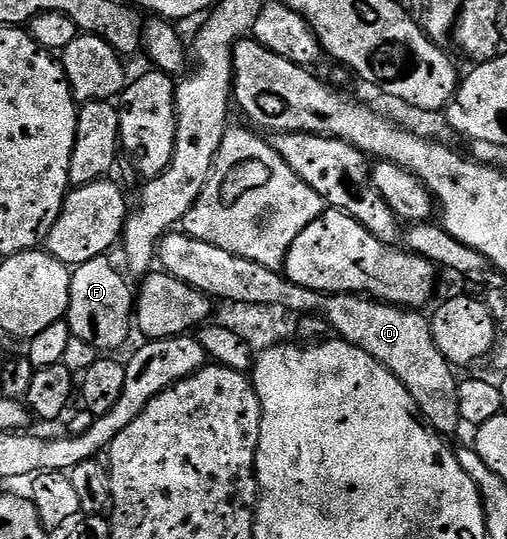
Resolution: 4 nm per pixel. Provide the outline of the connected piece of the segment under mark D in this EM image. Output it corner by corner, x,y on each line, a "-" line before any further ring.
170,231
162,237
159,265
175,279
221,303
234,301
285,307
296,315
318,313
337,332
334,334
340,340
367,351
380,365
387,367
387,371
396,375
399,383
407,387
416,412
430,429
446,435
462,428
459,377
453,374
456,373
454,366
439,351
430,318
424,312
375,301
359,293
316,293
307,287
299,287
299,283
291,283
284,272
251,263
251,259
243,259
239,255
231,255
231,251
223,251
223,247
195,239
184,231

